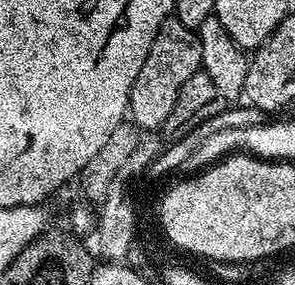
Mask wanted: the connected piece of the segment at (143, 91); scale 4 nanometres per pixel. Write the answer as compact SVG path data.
M173 16L164 20L161 28L157 28L157 36L153 36L153 44L145 56L145 64L141 64L141 72L137 72L137 80L133 80L133 88L129 96L129 118L134 125L147 132L155 132L169 120L169 112L173 112L173 104L177 104L177 92L181 92L181 84L189 80L202 67L201 44L196 31L185 28L181 20Z

